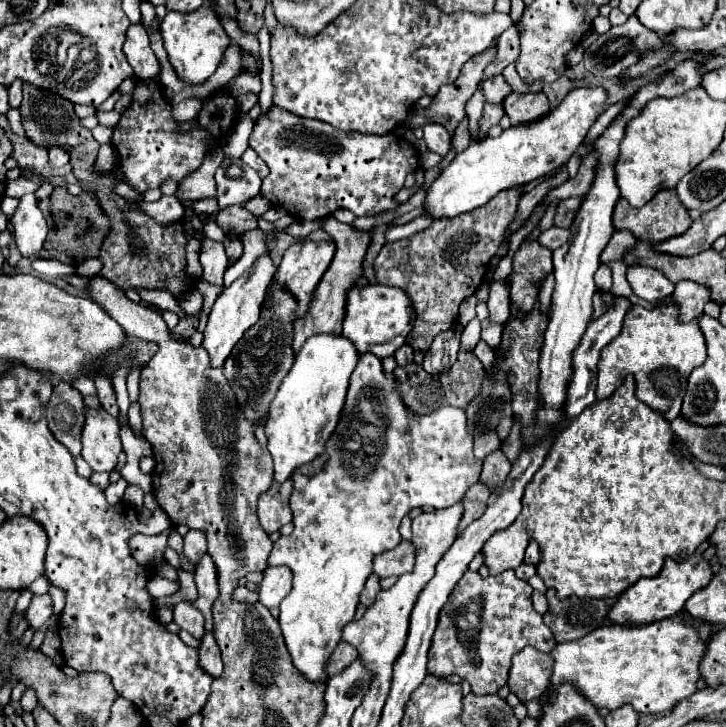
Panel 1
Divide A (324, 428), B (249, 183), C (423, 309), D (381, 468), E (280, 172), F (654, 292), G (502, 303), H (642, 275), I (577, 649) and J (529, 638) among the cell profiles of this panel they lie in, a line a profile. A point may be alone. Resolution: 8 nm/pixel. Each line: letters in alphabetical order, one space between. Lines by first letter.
A
B
C
D
E
F H
G
I
J

